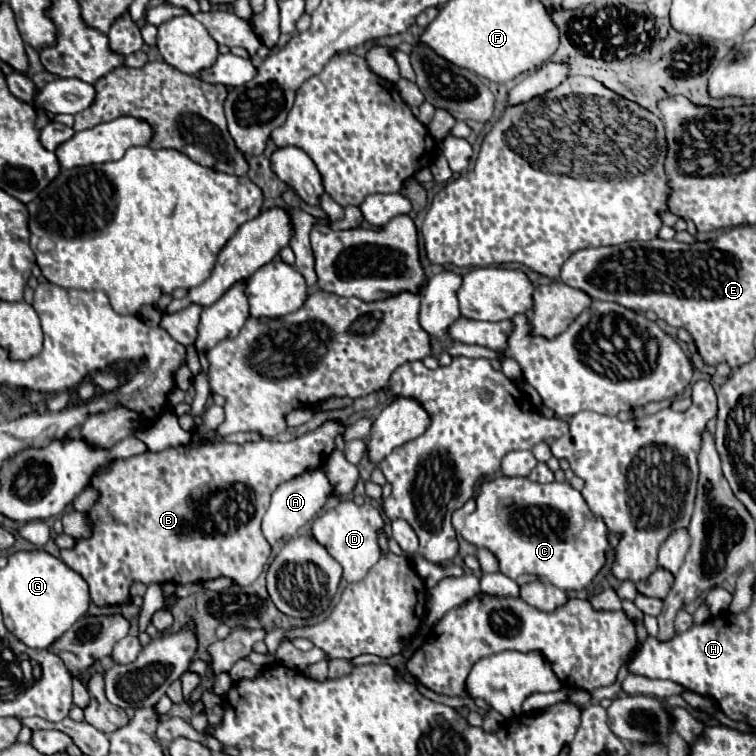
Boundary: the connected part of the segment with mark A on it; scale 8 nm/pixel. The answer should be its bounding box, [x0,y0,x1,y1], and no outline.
[262,466,334,544]

